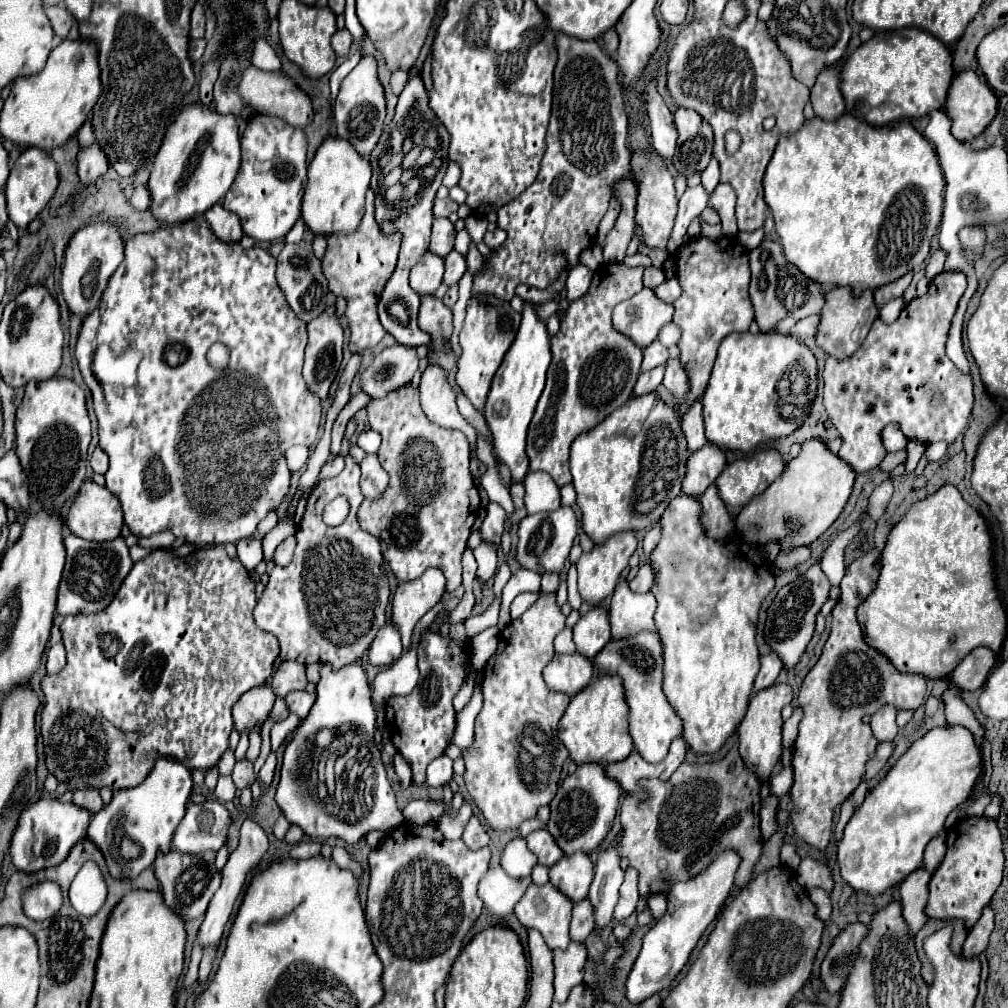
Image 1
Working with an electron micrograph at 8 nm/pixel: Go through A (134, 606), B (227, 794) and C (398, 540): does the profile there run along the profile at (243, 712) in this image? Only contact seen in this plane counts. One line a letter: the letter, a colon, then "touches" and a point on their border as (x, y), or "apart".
A: touches (238, 700)
B: apart
C: apart

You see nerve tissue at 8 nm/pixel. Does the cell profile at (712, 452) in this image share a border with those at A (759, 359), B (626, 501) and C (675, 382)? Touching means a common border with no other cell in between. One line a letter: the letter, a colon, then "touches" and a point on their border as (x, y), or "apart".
A: touches (716, 445)
B: touches (684, 473)
C: apart

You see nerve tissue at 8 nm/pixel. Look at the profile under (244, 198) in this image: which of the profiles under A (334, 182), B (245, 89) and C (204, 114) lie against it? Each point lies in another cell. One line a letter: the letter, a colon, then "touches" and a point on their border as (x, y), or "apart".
A: touches (303, 190)
B: touches (283, 119)
C: touches (238, 169)

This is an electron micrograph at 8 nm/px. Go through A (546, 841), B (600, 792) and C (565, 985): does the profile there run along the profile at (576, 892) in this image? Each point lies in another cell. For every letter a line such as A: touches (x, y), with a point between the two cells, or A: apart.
A: touches (557, 860)
B: touches (576, 851)
C: apart

